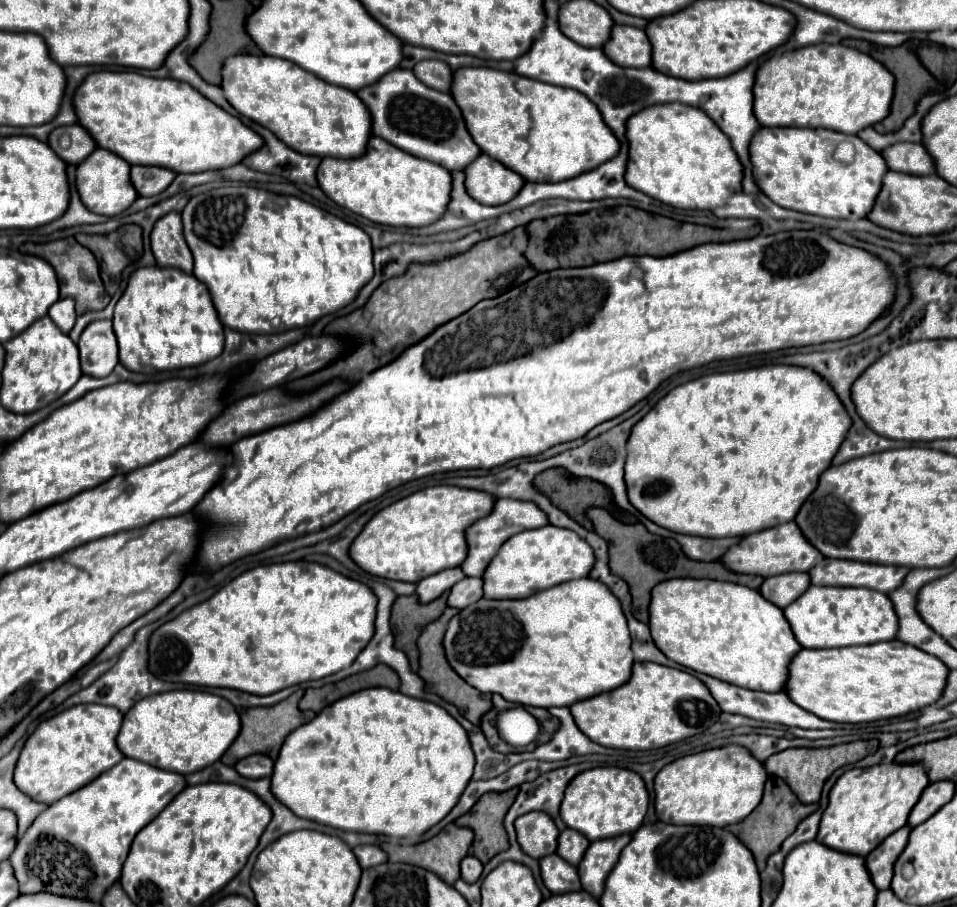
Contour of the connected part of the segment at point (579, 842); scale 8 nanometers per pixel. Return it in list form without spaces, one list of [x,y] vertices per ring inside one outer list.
[[[564,829],[560,833],[560,837],[558,837],[558,849],[556,849],[556,853],[564,861],[568,861],[570,865],[578,865],[588,845],[590,845],[590,841],[582,833],[578,833],[574,829]]]

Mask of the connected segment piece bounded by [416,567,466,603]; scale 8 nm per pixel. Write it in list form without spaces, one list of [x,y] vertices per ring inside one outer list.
[[[460,567],[444,569],[444,571],[436,573],[436,575],[430,575],[430,577],[422,579],[422,581],[418,583],[416,593],[418,593],[420,601],[430,603],[430,601],[438,599],[444,591],[452,589],[452,585],[456,585],[456,583],[458,583],[460,579],[464,579],[464,577],[466,577],[466,575],[464,575],[464,571],[462,571]]]

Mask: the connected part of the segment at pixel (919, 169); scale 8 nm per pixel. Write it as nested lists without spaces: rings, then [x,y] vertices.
[[[898,143],[882,151],[892,171],[908,175],[936,175],[932,155],[920,143]]]

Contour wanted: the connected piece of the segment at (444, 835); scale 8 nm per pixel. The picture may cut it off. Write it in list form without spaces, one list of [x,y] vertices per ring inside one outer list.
[[[450,823],[430,841],[424,841],[424,843],[418,843],[418,845],[412,845],[412,847],[402,847],[402,845],[398,845],[398,847],[382,845],[382,847],[388,853],[388,861],[404,861],[404,863],[424,867],[424,869],[436,873],[448,885],[454,885],[454,881],[460,877],[460,861],[464,859],[464,855],[468,855],[472,839],[474,839],[474,833],[470,829],[456,827],[454,823]]]

